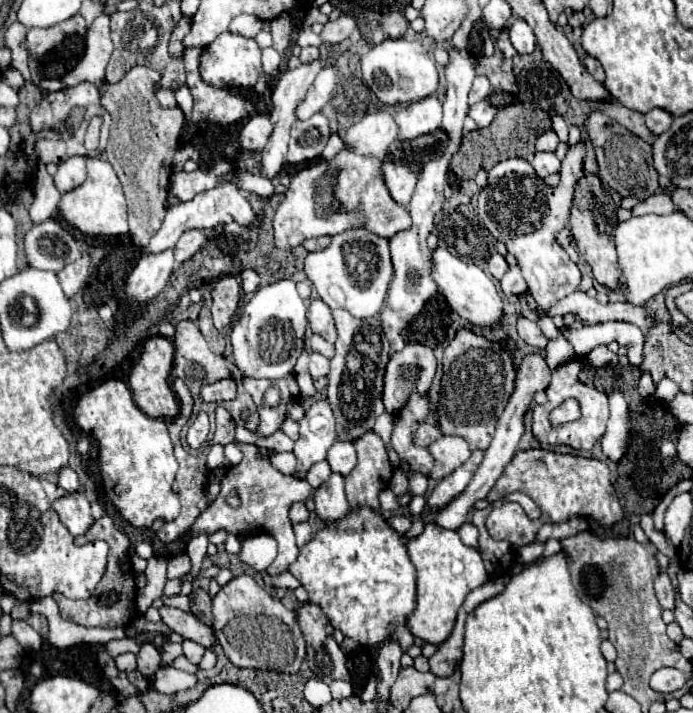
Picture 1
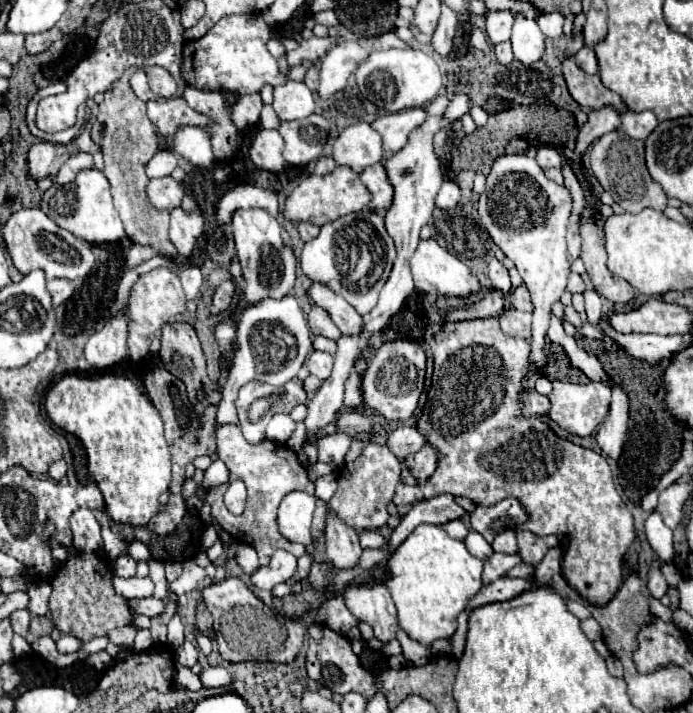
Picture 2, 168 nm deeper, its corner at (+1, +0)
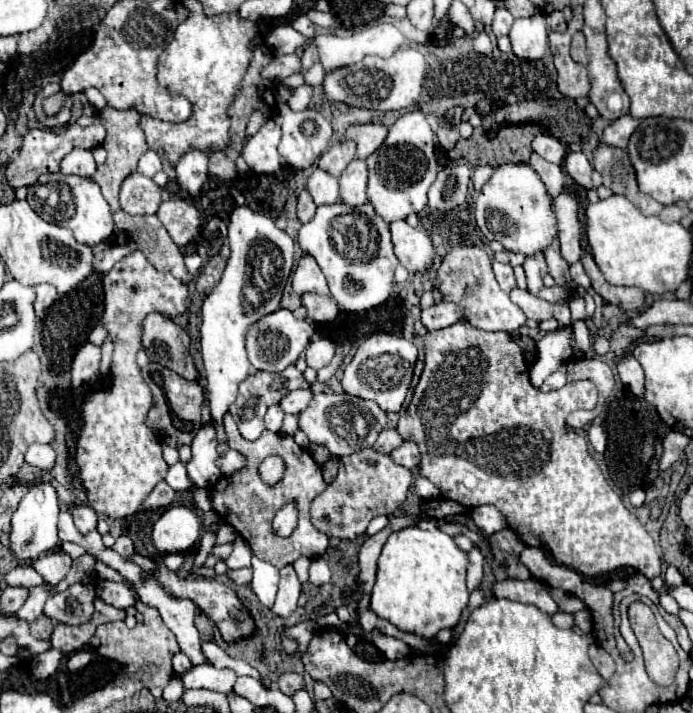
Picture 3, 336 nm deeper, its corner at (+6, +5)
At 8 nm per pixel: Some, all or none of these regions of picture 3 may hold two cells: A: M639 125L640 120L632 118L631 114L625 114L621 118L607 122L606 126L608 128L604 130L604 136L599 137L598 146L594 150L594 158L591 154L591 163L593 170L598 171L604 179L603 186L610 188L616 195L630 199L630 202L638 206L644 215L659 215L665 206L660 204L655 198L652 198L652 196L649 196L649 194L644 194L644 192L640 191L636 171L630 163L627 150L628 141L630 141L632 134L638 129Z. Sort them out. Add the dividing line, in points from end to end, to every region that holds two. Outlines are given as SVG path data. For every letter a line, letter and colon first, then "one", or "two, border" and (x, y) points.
A: two, border (599, 140), (609, 145), (626, 147)

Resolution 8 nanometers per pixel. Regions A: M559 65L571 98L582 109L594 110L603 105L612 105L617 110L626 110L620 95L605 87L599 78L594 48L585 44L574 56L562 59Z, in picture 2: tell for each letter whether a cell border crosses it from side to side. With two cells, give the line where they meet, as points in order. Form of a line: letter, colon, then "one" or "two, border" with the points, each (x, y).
A: two, border (574, 56), (575, 63), (584, 72), (597, 74)

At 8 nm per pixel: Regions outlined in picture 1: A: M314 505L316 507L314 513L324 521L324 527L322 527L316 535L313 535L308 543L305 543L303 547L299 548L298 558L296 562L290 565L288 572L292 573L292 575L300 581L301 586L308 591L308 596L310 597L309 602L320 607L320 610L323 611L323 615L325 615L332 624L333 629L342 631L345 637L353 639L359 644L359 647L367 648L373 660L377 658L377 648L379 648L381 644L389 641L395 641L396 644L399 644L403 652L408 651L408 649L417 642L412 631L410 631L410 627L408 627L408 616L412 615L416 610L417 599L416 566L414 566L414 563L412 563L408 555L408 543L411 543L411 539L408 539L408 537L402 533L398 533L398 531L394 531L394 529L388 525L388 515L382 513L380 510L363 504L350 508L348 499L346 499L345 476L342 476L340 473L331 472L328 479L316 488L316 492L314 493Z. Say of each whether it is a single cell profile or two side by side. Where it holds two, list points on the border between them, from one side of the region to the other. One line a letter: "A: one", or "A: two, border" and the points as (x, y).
A: two, border (351, 508), (339, 518), (324, 522)

